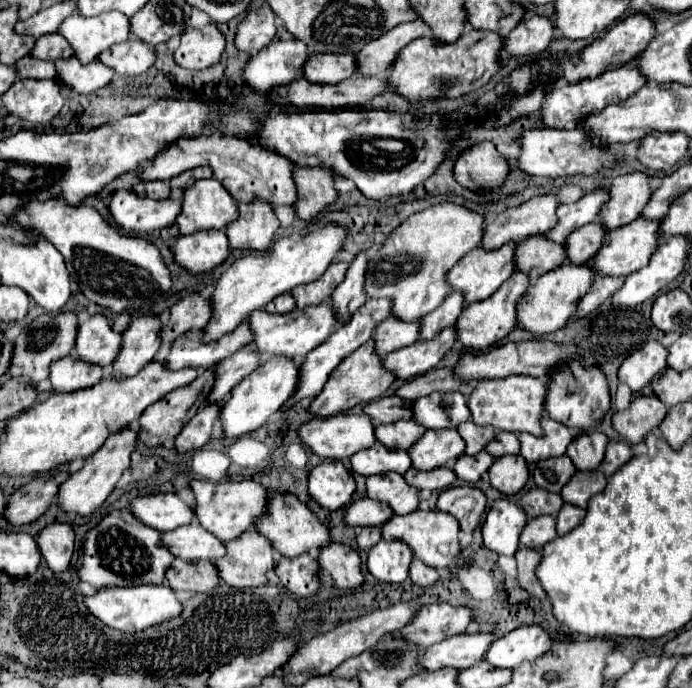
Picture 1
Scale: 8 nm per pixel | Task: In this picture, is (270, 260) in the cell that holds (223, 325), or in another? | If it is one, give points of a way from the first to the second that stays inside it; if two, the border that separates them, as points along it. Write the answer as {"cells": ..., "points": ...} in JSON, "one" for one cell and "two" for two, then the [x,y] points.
{"cells":"one","points":[[259,277]]}

